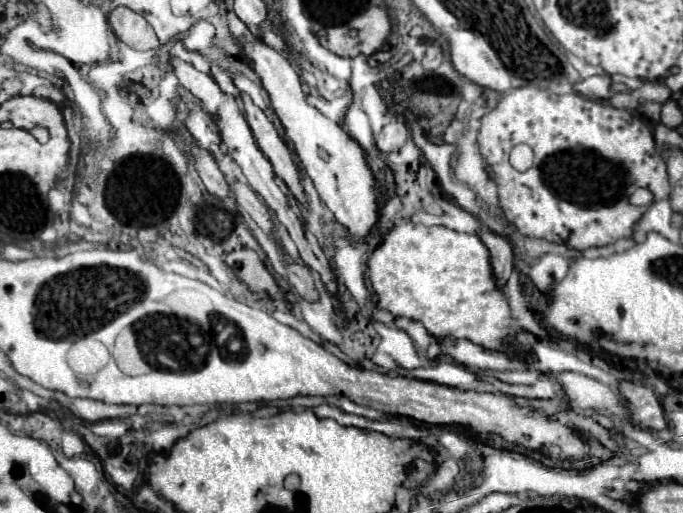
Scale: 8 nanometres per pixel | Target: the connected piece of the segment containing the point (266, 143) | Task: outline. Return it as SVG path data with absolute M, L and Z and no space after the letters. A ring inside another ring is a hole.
M241 92L241 100L243 100L243 106L245 106L247 122L253 130L253 136L255 136L261 152L271 160L275 174L289 186L293 196L305 206L305 192L303 192L303 186L301 186L299 168L293 162L293 156L291 156L287 144L281 140L275 126L265 116L265 112L259 106L255 106L253 100L245 92Z

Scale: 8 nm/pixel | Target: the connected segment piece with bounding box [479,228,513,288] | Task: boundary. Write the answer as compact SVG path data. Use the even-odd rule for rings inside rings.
M481 228L479 238L483 240L483 244L487 246L489 254L491 254L491 268L493 268L493 276L497 286L505 286L511 272L513 272L513 248L511 242L499 234L493 234L487 228Z

